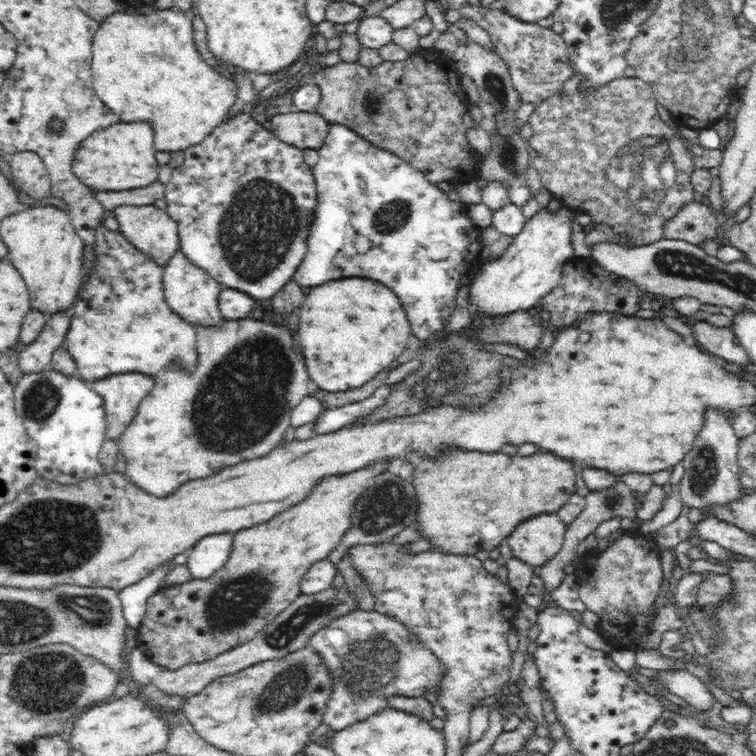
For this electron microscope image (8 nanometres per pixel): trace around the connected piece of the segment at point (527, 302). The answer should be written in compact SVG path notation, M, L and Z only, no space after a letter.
M564 206L558 212L549 212L546 207L538 210L538 214L532 216L513 237L512 244L502 256L486 262L484 270L473 276L472 284L469 284L472 310L482 316L504 316L518 311L532 311L536 300L552 292L559 283L567 261L574 257L571 224L577 215L577 212Z

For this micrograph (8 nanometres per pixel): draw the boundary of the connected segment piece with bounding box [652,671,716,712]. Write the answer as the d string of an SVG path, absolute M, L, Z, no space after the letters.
M662 672L660 678L652 679L658 689L666 688L670 693L683 698L696 710L706 712L714 706L715 694L711 693L696 676L688 672Z

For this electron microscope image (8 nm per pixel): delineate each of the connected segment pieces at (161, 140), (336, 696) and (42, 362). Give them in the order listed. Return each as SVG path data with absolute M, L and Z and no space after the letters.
M156 10L148 16L115 12L101 22L93 36L91 71L94 91L102 103L120 117L121 123L150 120L159 152L185 151L204 141L214 129L225 123L228 110L236 102L236 83L220 75L194 46L192 18L184 11Z
M358 609L353 610L350 615L339 617L329 626L318 630L318 633L316 633L311 639L310 646L314 652L321 656L322 663L326 664L328 677L330 677L332 684L331 693L327 700L326 710L322 713L321 722L322 728L326 728L326 732L329 734L340 732L341 730L344 730L344 728L348 728L351 724L358 723L360 720L370 719L370 716L376 715L377 712L388 709L389 700L394 696L407 696L407 698L421 698L422 700L426 700L426 696L438 696L442 680L447 674L446 664L442 663L442 660L438 659L438 655L431 652L431 650L427 648L423 642L419 642L419 640L413 636L413 632L411 632L410 628L408 628L405 624L398 622L395 618L391 618L390 616L380 612L376 612L376 610L367 612L367 610Z
M73 304L66 311L58 311L48 315L46 326L42 329L42 332L38 335L38 338L36 338L36 340L33 343L30 343L29 345L25 344L23 346L23 349L20 351L18 356L18 365L20 370L22 371L22 374L30 373L34 371L41 371L42 369L50 368L49 365L51 362L53 352L56 352L56 349L58 347L64 345L65 336L70 326L70 316L72 315L72 312L71 312L72 307L73 307Z

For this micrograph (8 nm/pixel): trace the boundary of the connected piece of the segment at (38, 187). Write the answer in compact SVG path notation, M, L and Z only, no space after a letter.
M18 152L7 157L17 187L35 200L51 195L51 180L36 152Z

